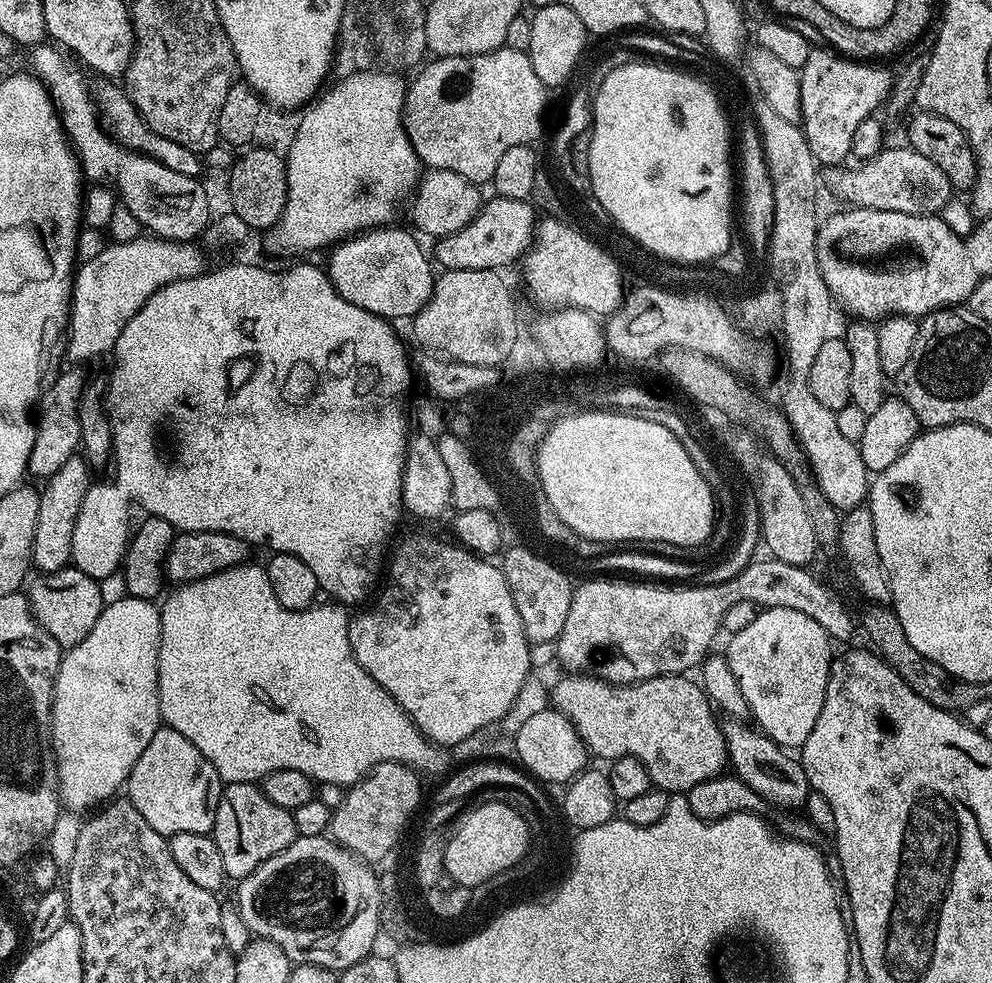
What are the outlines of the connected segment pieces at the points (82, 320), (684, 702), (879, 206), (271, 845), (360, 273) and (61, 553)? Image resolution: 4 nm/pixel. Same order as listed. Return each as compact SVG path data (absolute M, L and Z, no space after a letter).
M140 234L137 240L109 243L99 255L79 265L72 282L72 313L68 315L66 356L72 362L92 360L113 351L118 334L158 290L205 271L205 253L195 243L162 240Z
M592 674L564 675L568 676L562 677L557 682L556 689L552 692L551 707L568 718L568 721L574 726L574 730L579 734L581 742L584 743L584 747L588 749L593 757L601 756L605 762L611 762L623 756L638 758L638 762L642 762L642 766L646 766L653 785L669 794L687 794L694 786L698 786L698 782L706 782L710 778L721 775L729 767L728 747L724 741L724 730L721 721L719 719L716 721L717 713L714 711L714 705L704 692L703 687L695 679L681 674L679 676L655 676L649 680L639 680L636 684L611 684L609 680L599 679Z
M907 146L904 148L890 149L884 148L876 156L869 156L857 168L848 168L849 166L836 166L831 169L832 172L828 176L828 184L832 187L832 192L840 200L845 200L845 205L853 208L873 208L874 210L894 210L898 214L914 214L915 216L935 216L940 214L943 207L953 199L954 189L948 175L942 170L938 170L938 166L934 166L934 162L930 162L930 158L922 158L922 154L918 154Z
M255 783L223 785L210 834L222 853L226 874L236 882L262 866L266 858L286 850L297 837L292 814L282 806L274 806L274 802L266 798L263 787Z
M396 227L374 228L335 245L326 263L334 290L338 290L346 302L362 306L362 310L370 310L370 314L382 316L389 322L396 322L399 316L417 316L431 298L434 283L434 264L429 253L428 256L424 253L423 246L407 227Z
M77 454L68 459L62 470L47 477L45 488L40 492L38 506L38 530L32 547L32 566L37 573L57 572L72 564L74 522L78 522L78 510L82 510L82 498L94 482L87 460Z

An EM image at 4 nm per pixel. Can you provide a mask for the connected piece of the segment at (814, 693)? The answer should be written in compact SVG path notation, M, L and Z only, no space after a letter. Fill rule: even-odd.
M789 608L757 611L754 622L750 622L746 630L731 633L729 640L732 641L728 644L728 652L726 651L728 669L734 674L742 690L742 698L746 698L755 727L781 748L798 750L806 742L806 738L810 738L810 730L814 730L814 722L818 722L818 714L822 714L822 702L826 698L828 675L834 659L833 641L826 630L822 630L822 626L814 622L814 618L806 618L806 614L798 614L798 610Z

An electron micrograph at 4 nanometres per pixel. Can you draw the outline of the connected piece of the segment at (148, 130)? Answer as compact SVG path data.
M100 78L94 84L94 99L96 111L112 139L117 140L122 147L138 152L141 156L154 158L154 162L162 162L162 166L170 166L170 170L175 170L177 174L199 177L200 171L205 171L205 163L201 153L190 150L182 146L179 142L174 142L170 138L162 138L152 127L142 118L142 114L130 102L127 92L119 83L108 78Z

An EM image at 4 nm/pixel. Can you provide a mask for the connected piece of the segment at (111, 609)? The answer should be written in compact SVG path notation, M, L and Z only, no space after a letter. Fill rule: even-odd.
M126 595L120 601L105 604L98 622L94 622L94 630L90 630L78 646L63 653L52 699L52 747L65 809L92 810L111 801L127 785L134 762L142 758L142 750L146 750L150 738L162 727L158 694L159 649L160 608L151 600Z

